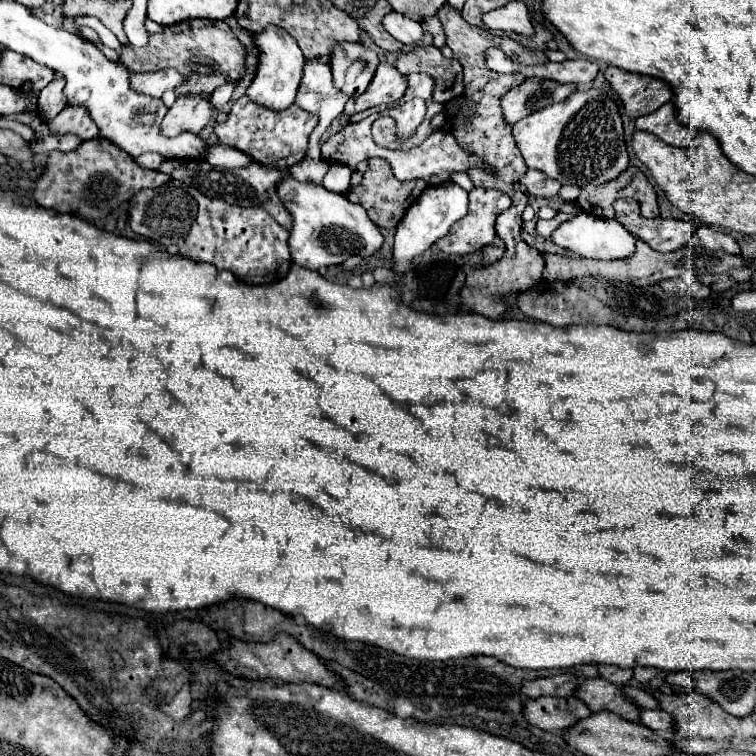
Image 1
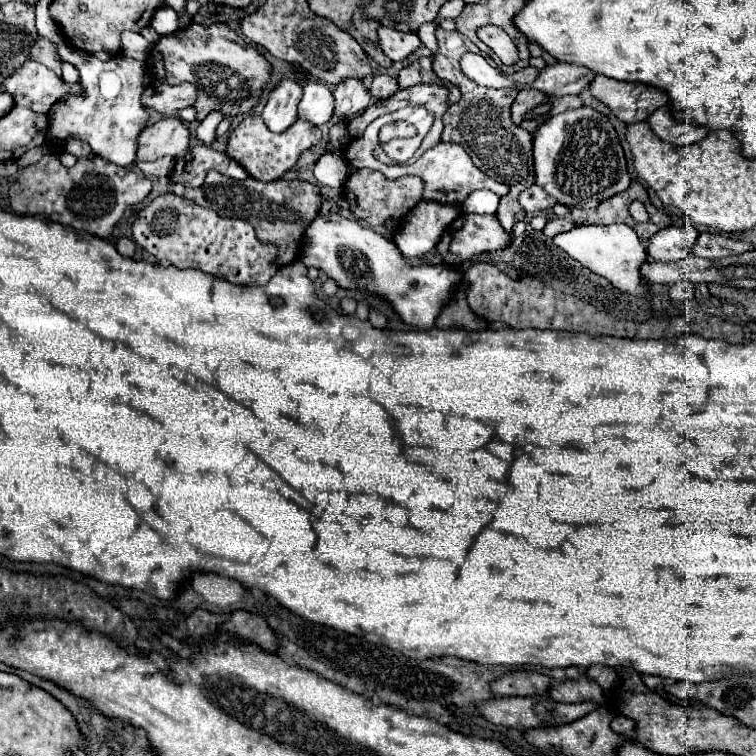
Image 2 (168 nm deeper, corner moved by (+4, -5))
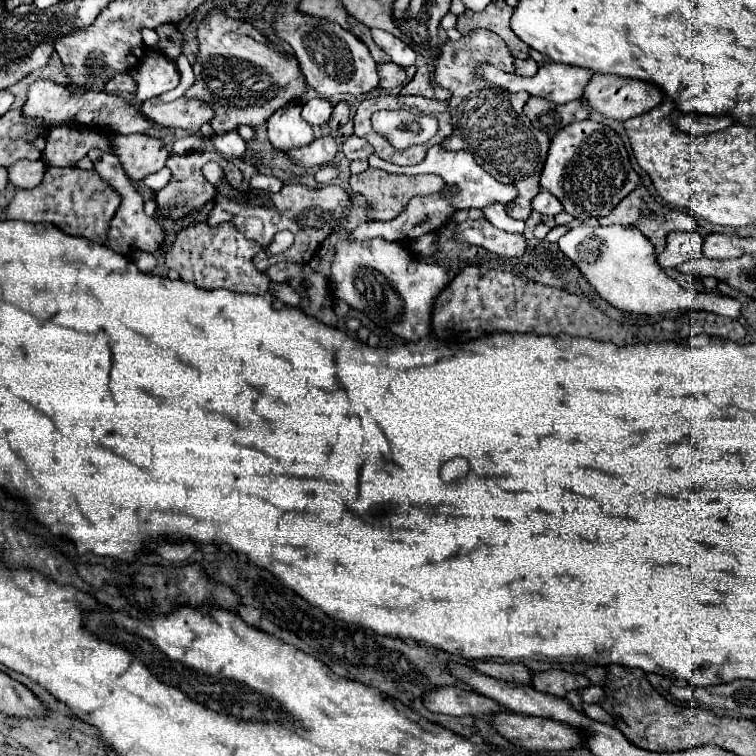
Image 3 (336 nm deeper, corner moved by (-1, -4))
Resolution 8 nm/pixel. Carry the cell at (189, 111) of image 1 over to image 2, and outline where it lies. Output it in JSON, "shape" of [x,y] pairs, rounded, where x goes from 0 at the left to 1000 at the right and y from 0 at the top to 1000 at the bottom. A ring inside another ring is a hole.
{"shape":[[[213,156],[202,167],[194,167],[181,183],[181,209],[179,214],[205,214],[216,206],[239,206],[247,201],[250,172],[237,156]]]}

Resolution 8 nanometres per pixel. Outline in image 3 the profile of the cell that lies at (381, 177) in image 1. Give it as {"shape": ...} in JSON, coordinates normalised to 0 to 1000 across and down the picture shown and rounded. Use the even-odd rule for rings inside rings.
{"shape":[[[487,221],[481,229],[463,234],[463,250],[468,255],[479,258],[484,263],[484,269],[487,269],[487,290],[489,292],[516,292],[516,290],[526,287],[537,276],[540,266],[548,258],[579,255],[585,247],[587,247],[585,237],[577,234],[577,231],[548,231],[548,234],[540,234],[540,231],[516,231],[511,226],[495,224],[495,221]]]}

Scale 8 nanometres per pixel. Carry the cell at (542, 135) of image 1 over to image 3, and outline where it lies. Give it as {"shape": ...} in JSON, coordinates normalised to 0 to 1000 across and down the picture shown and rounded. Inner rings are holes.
{"shape":[[[783,157],[759,160],[730,181],[722,218],[714,231],[717,250],[738,261],[749,282],[772,292],[804,284],[831,255],[844,247],[844,242],[847,234],[833,218],[820,179],[804,165]]]}

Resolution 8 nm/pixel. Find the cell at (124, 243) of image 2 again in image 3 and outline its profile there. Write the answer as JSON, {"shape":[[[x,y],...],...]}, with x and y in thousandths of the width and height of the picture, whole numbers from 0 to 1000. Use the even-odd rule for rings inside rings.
{"shape":[[[180,332],[180,335],[172,337],[172,343],[175,343],[175,348],[177,348],[185,358],[190,358],[190,361],[198,361],[198,358],[206,353],[204,337],[201,337],[201,335],[193,335],[193,332]]]}

